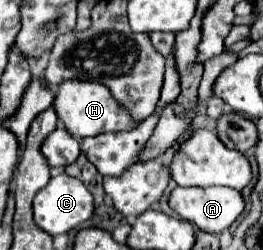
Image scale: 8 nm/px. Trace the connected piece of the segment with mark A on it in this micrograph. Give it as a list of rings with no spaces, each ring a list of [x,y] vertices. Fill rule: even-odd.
[[[176,187],[170,195],[170,207],[198,229],[206,233],[220,233],[244,211],[244,199],[240,191],[228,187]]]

